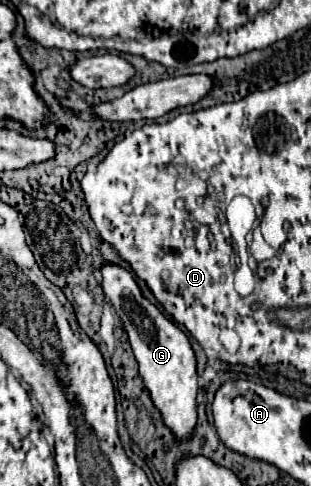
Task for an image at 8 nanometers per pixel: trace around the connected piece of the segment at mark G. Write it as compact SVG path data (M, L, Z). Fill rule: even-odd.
M105 263L101 275L103 275L103 293L113 303L117 315L123 321L135 359L139 363L139 377L143 379L143 385L149 391L153 405L159 409L163 423L171 429L175 441L185 441L193 437L197 425L199 375L197 375L195 353L191 349L187 335L141 295L141 289L135 283L131 271L119 265Z

